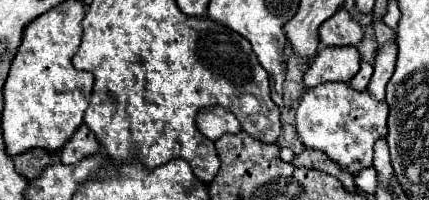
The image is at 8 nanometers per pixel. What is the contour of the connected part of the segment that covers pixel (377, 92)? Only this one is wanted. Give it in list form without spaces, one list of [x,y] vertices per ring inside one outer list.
[[[385,44],[377,56],[375,56],[375,72],[371,76],[371,82],[367,90],[377,102],[385,100],[385,88],[391,80],[391,74],[395,70],[395,58],[397,58],[397,46],[395,44]]]

